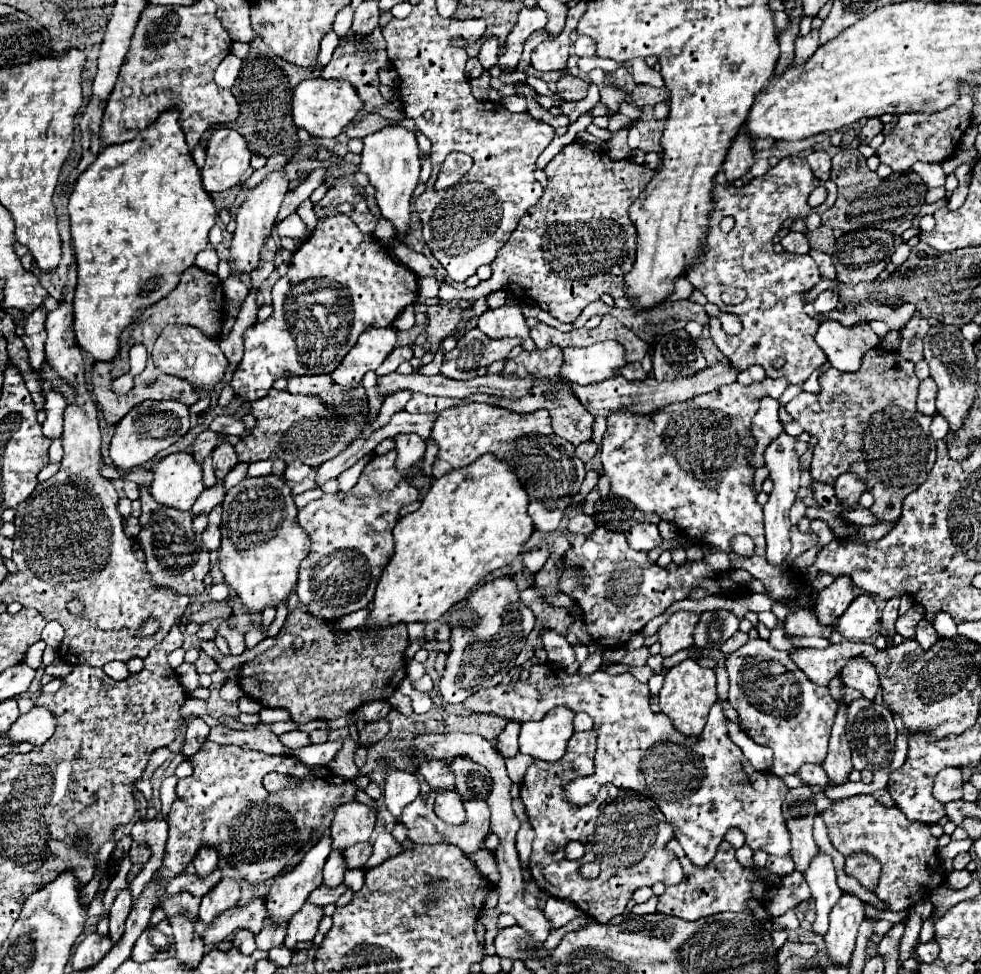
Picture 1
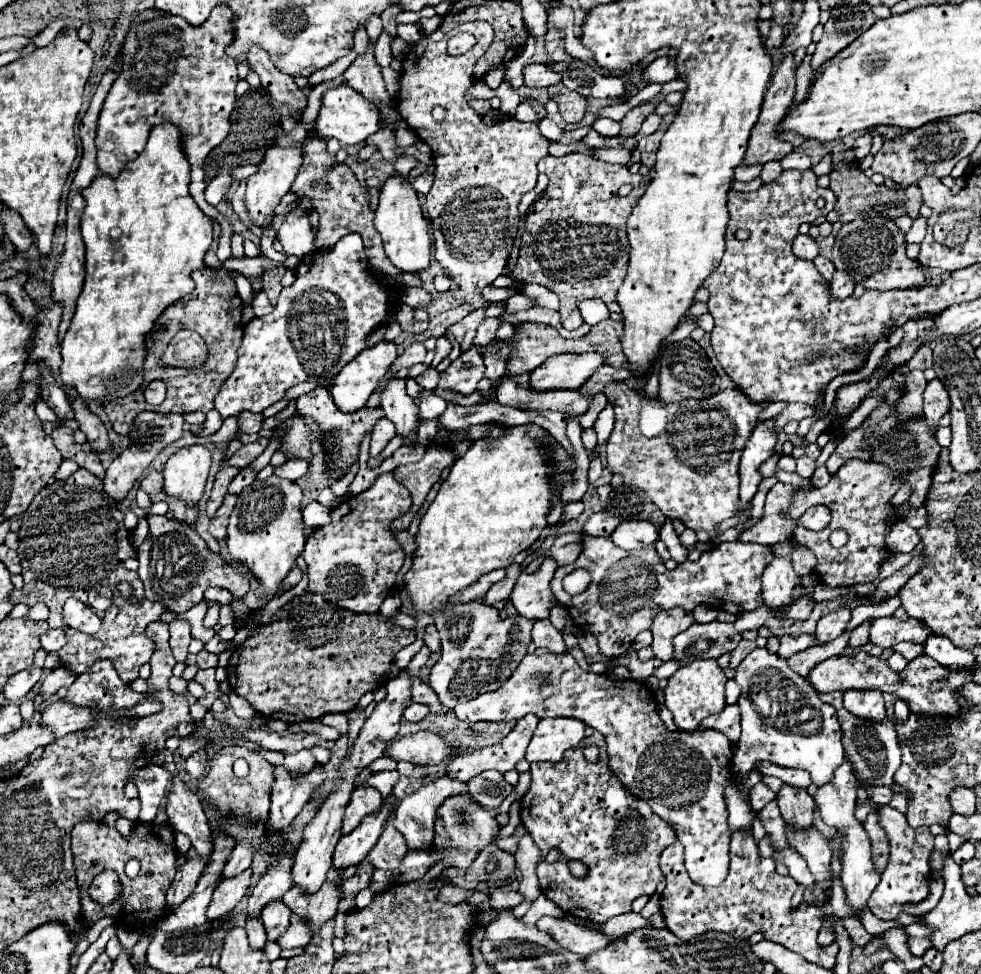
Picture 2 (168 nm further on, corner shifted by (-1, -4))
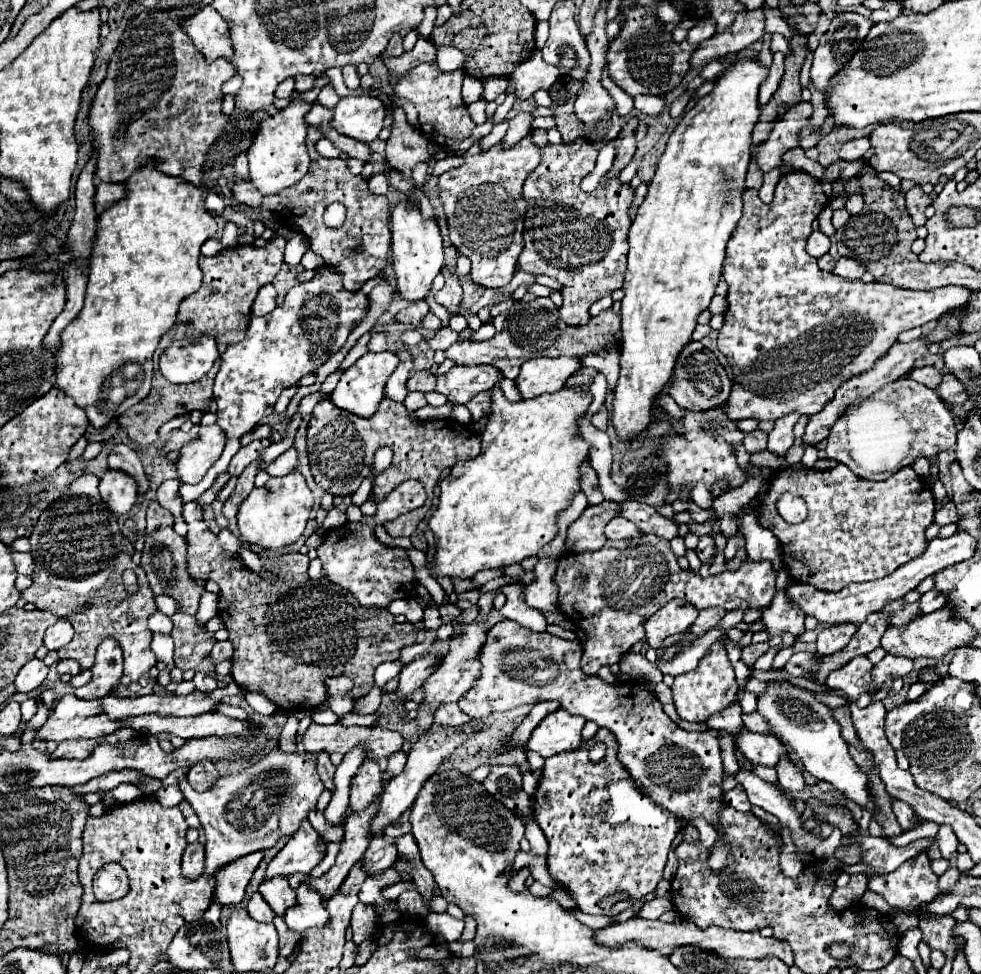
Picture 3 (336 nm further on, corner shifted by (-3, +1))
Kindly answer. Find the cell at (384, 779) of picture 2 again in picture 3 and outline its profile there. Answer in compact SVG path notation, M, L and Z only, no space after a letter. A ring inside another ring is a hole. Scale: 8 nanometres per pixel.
M402 750L398 754L392 754L392 758L388 758L388 764L386 764L388 778L398 776L404 770L404 764L406 764L406 754Z

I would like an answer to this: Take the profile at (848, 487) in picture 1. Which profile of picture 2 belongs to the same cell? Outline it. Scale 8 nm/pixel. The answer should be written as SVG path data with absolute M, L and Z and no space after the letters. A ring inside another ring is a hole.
M848 459L824 487L812 487L810 491L796 491L790 507L784 511L784 517L798 521L802 513L814 505L826 505L832 511L832 523L822 531L810 531L802 525L794 527L792 541L800 547L810 549L816 555L814 575L828 587L848 587L858 583L870 583L878 577L880 565L892 557L892 551L886 547L886 535L892 525L886 523L892 505L890 499L900 489L902 479L894 477L892 471L882 463ZM834 529L844 529L848 533L848 543L842 549L834 549L828 543L828 537Z

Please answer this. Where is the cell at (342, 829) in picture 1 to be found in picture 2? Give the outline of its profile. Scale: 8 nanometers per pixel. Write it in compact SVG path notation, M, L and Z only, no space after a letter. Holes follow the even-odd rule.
M368 783L356 785L352 799L346 807L346 815L344 815L344 823L342 823L342 835L352 833L362 823L362 819L372 811L378 811L382 803L384 803L384 799L382 799L382 795L378 795L378 791L374 787L370 787Z

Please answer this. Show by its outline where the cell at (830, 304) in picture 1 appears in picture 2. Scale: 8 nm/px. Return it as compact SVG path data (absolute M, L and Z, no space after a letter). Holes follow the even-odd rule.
M836 271L834 277L832 277L832 281L830 281L830 289L832 289L832 295L836 299L850 297L852 291L854 291L854 287L856 287L856 283L854 283L854 279L846 271Z

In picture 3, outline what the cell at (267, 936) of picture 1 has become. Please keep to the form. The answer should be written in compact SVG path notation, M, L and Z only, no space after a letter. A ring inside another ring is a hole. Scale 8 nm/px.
M272 878L272 880L264 880L260 884L262 898L272 906L276 916L282 916L286 908L296 904L296 892L288 886L286 878Z

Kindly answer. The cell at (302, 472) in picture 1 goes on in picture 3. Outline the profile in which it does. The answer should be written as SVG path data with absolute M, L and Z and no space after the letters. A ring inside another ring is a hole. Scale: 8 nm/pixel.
M288 448L284 454L280 454L280 456L266 468L266 472L268 472L270 476L286 476L286 474L290 474L290 472L296 468L296 464L298 464L298 452L296 452L294 448Z

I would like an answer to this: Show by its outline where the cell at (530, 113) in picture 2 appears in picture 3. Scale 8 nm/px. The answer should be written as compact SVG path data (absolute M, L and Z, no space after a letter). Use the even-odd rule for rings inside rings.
M520 112L518 116L514 116L514 118L510 120L510 128L508 128L508 132L506 132L504 140L502 140L502 142L504 142L504 148L510 148L510 146L514 146L518 140L522 140L524 132L530 130L532 120L534 120L534 114L532 114L532 112Z

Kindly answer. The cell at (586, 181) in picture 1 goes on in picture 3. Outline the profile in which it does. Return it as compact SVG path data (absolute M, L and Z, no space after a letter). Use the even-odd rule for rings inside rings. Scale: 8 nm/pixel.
M578 138L574 144L548 144L546 148L542 148L540 166L524 182L524 200L528 202L528 212L524 228L524 250L518 258L518 266L528 274L546 274L562 284L560 292L564 302L558 312L566 324L576 326L584 326L590 322L590 304L622 288L628 254L628 228L632 222L630 208L634 200L634 188L630 184L622 184L618 176L606 172L594 192L582 192L580 182L594 170L594 164L596 148L590 146L586 138Z

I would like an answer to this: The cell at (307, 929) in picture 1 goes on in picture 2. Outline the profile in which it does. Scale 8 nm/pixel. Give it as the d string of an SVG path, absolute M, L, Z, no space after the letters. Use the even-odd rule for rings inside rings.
M338 871L338 879L332 883L324 883L314 895L306 895L300 887L292 887L284 895L284 903L298 915L302 915L308 921L308 927L318 933L320 927L330 921L336 915L336 907L342 899L342 891L338 887L342 885L342 871Z

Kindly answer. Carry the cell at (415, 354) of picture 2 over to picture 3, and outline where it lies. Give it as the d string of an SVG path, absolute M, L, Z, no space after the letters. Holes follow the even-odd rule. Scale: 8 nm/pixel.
M440 328L434 334L434 338L426 340L426 344L430 350L448 350L456 340L458 340L458 332L450 330L450 328Z

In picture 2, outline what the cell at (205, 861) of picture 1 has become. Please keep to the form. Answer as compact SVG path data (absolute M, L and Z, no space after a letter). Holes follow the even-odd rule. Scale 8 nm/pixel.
M162 749L154 755L158 765L164 765L172 773L172 787L168 793L166 815L170 825L192 839L194 849L202 859L210 857L212 851L212 833L206 819L206 813L200 805L200 799L190 787L180 779L180 773L174 763L174 755L168 749Z

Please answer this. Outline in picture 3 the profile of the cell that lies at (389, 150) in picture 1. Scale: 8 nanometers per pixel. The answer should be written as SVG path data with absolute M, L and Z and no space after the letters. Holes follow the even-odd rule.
M410 198L400 200L390 214L392 224L392 266L396 272L396 288L402 298L420 300L430 290L432 280L440 274L444 264L442 236L434 218L424 218L420 206Z

